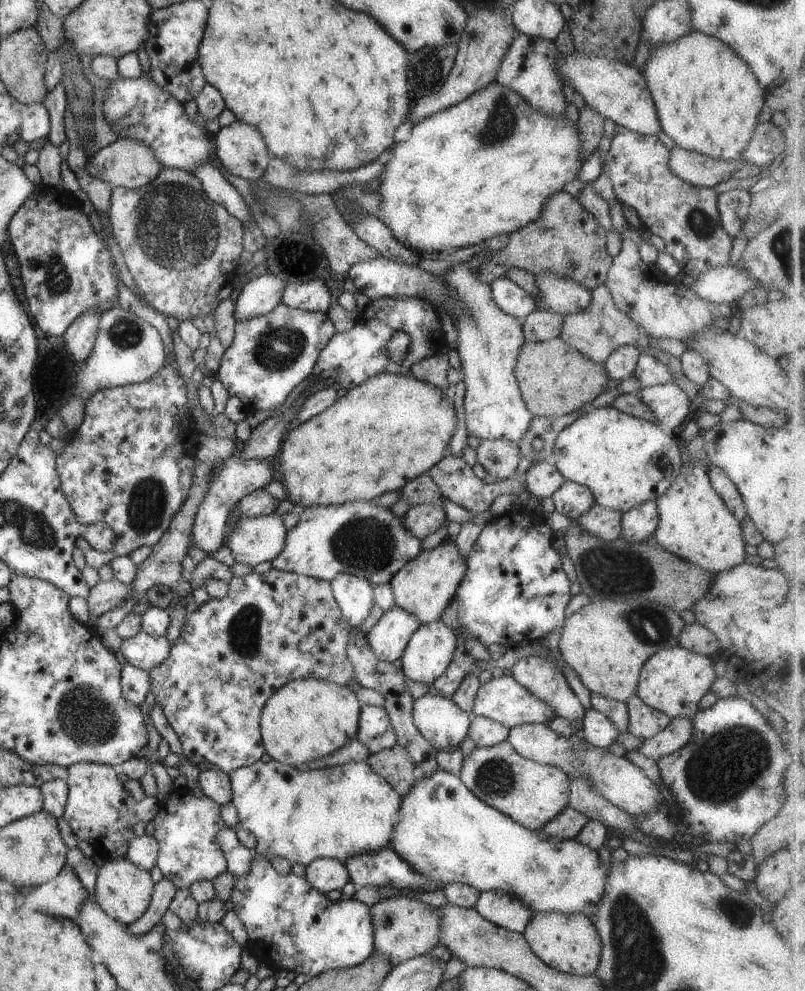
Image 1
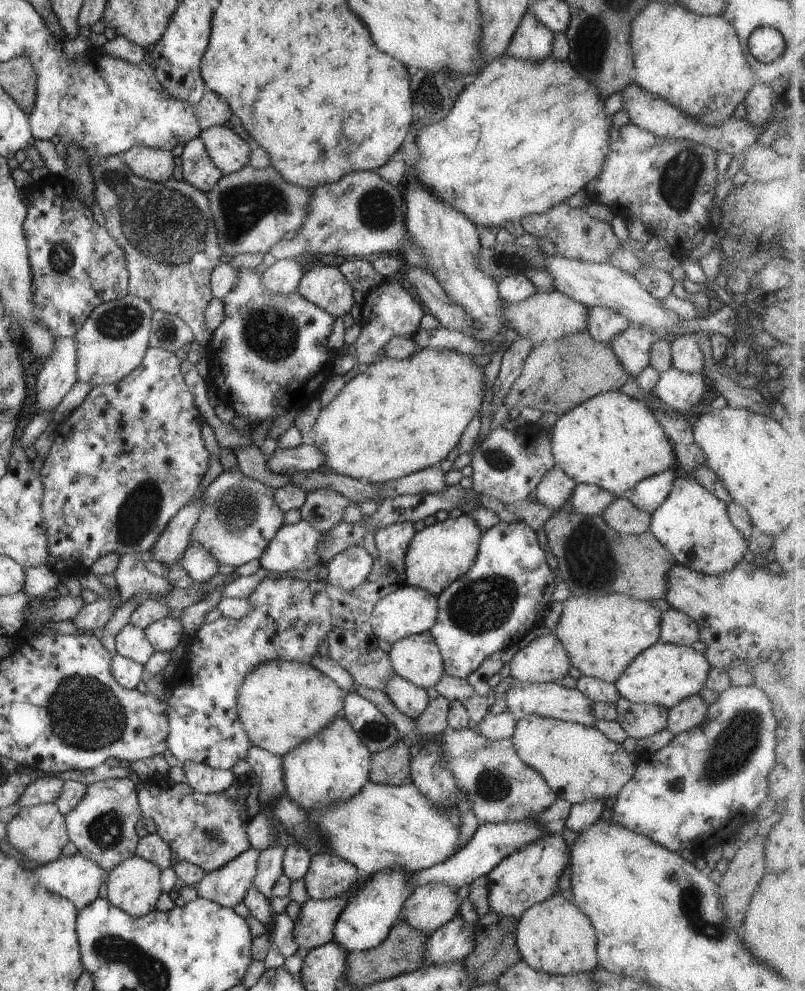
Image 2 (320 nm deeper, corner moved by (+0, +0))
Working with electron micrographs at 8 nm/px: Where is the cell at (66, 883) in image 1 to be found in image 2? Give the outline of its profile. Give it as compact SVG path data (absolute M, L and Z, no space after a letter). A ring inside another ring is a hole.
M80 853L71 857L60 856L32 871L46 890L71 900L78 910L98 898L106 874L96 861Z

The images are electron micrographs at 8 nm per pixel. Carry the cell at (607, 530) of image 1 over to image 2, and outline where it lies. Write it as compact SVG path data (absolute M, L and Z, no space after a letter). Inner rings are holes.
M618 497L602 514L603 520L618 534L639 535L649 530L651 513L636 508L626 497Z

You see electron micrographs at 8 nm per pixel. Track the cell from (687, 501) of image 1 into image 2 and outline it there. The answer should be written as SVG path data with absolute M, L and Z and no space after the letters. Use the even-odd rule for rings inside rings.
M690 474L674 480L670 494L651 513L649 531L672 553L676 563L703 575L718 576L732 571L748 551L748 540L734 528L727 504Z

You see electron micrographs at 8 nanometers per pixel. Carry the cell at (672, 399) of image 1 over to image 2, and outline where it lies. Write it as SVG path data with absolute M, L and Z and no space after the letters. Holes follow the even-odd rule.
M670 368L659 374L653 392L669 408L688 413L692 407L701 405L708 388L702 374Z

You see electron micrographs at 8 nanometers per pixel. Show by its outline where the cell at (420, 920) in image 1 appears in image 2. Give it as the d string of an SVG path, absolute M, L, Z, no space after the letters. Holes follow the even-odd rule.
M447 884L420 885L403 904L400 920L430 935L459 914L457 892Z

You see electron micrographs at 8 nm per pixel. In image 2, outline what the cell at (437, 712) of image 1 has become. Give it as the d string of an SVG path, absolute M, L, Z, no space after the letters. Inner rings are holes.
M396 674L386 682L385 693L394 706L412 720L416 720L422 712L426 712L426 707L430 702L424 688L420 688Z

